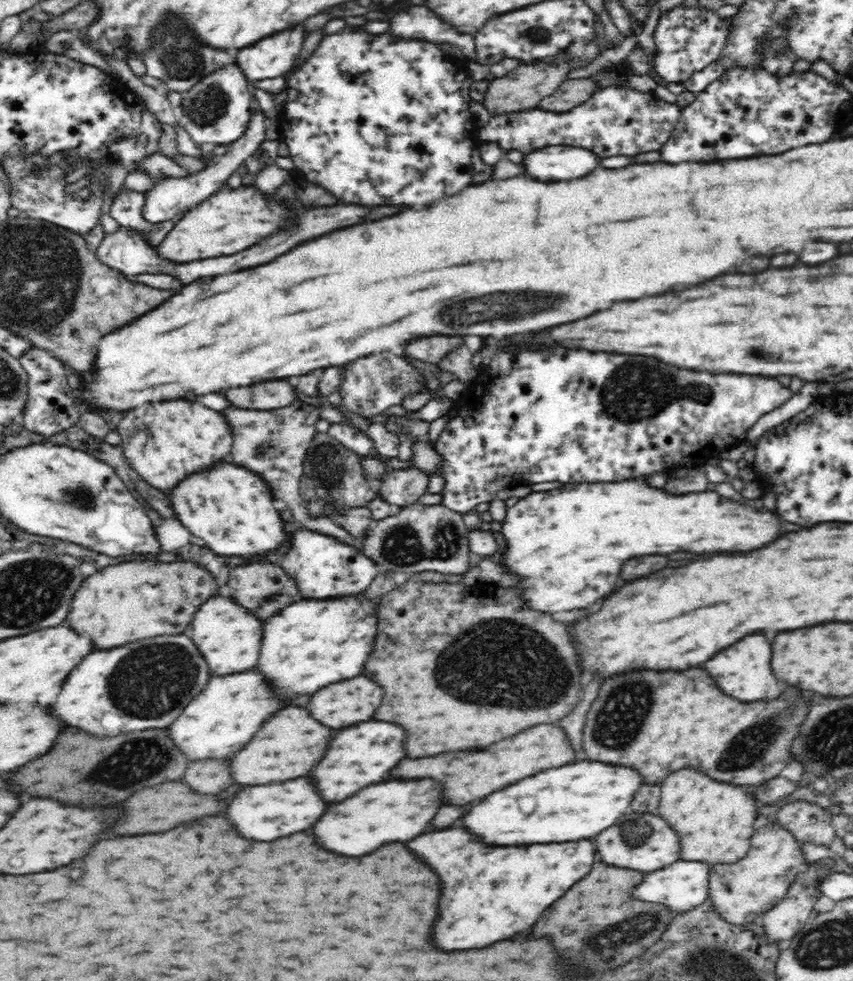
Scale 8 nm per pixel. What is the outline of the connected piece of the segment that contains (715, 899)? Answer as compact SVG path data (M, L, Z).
M777 823L758 828L752 833L748 852L732 864L712 866L708 870L708 900L712 910L730 925L750 925L764 912L787 896L806 858L792 833Z

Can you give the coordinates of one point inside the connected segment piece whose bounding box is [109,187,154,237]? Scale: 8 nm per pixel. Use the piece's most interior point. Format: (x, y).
(128, 207)

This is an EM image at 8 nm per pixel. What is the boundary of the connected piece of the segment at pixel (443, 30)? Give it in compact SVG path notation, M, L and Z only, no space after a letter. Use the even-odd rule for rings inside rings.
M414 6L408 12L400 12L390 20L390 30L393 35L403 39L424 38L428 42L449 42L462 48L465 60L477 62L475 40L470 34L458 34L456 30L448 30L432 10L426 6ZM418 8L418 12L416 12Z

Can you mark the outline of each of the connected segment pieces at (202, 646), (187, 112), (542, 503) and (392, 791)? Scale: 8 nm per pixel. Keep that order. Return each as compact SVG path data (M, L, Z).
M216 595L210 597L208 602L200 604L190 624L188 636L198 646L204 660L208 662L210 672L218 676L226 676L256 666L256 654L260 652L260 626L262 622L256 616L248 614L248 610L236 606L228 597Z
M230 64L214 74L205 76L198 84L181 95L183 97L178 109L179 124L197 145L210 147L218 144L230 145L246 132L253 115L250 110L253 93L248 87L248 80L244 77L244 73L240 74L240 70L236 70L236 64Z
M640 474L610 482L564 482L560 488L548 492L532 491L511 508L507 507L506 520L502 524L502 534L506 538L502 564L520 580L516 586L522 594L520 601L540 613L588 608L600 602L608 590L616 590L616 586L620 586L622 564L630 558L670 554L678 550L694 554L746 552L756 546L764 546L764 542L772 542L772 538L780 534L780 520L772 512L756 512L752 506L732 502L707 489L706 492L676 495L666 487L648 486L648 477Z
M430 778L426 780L408 780L408 782L382 782L362 788L358 794L346 798L344 802L330 804L326 812L320 816L320 820L312 826L312 834L316 842L332 850L336 854L368 854L368 850L376 850L376 846L384 846L390 842L408 842L418 834L424 834L430 830L430 820L434 818L436 810L440 806L440 790L436 790L436 782Z

